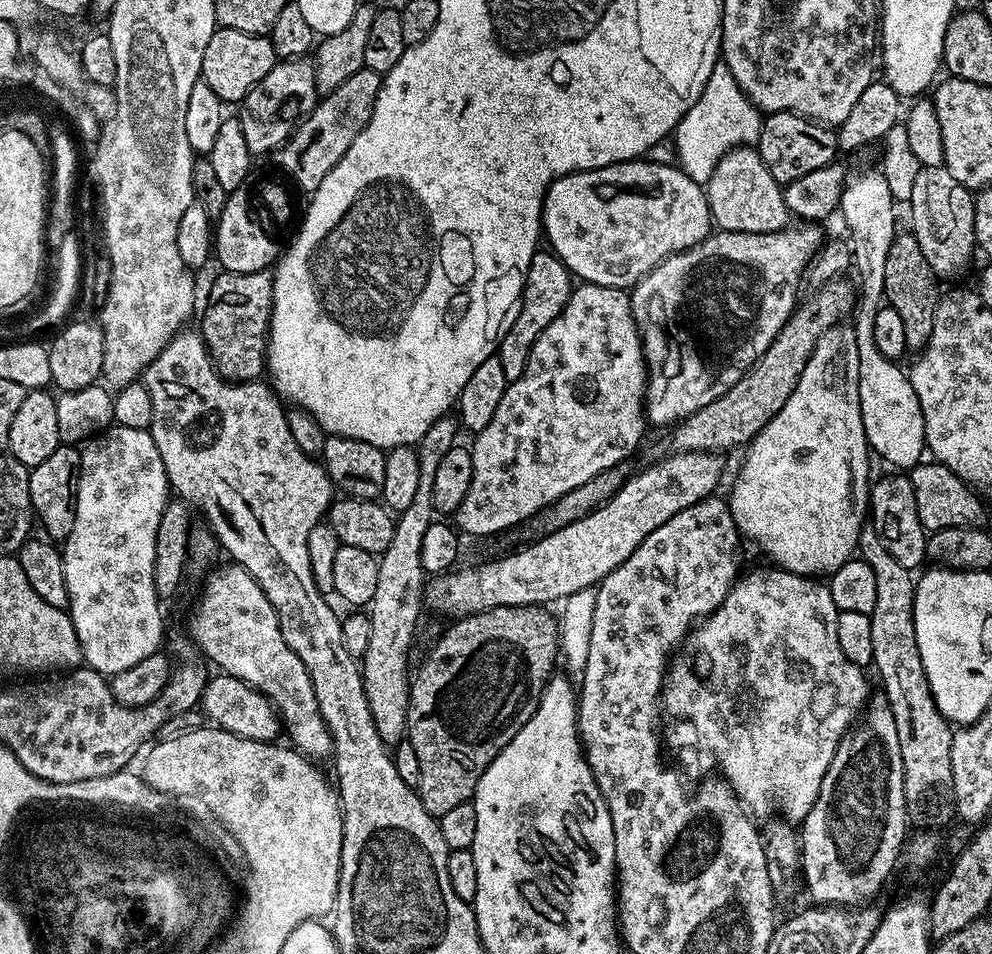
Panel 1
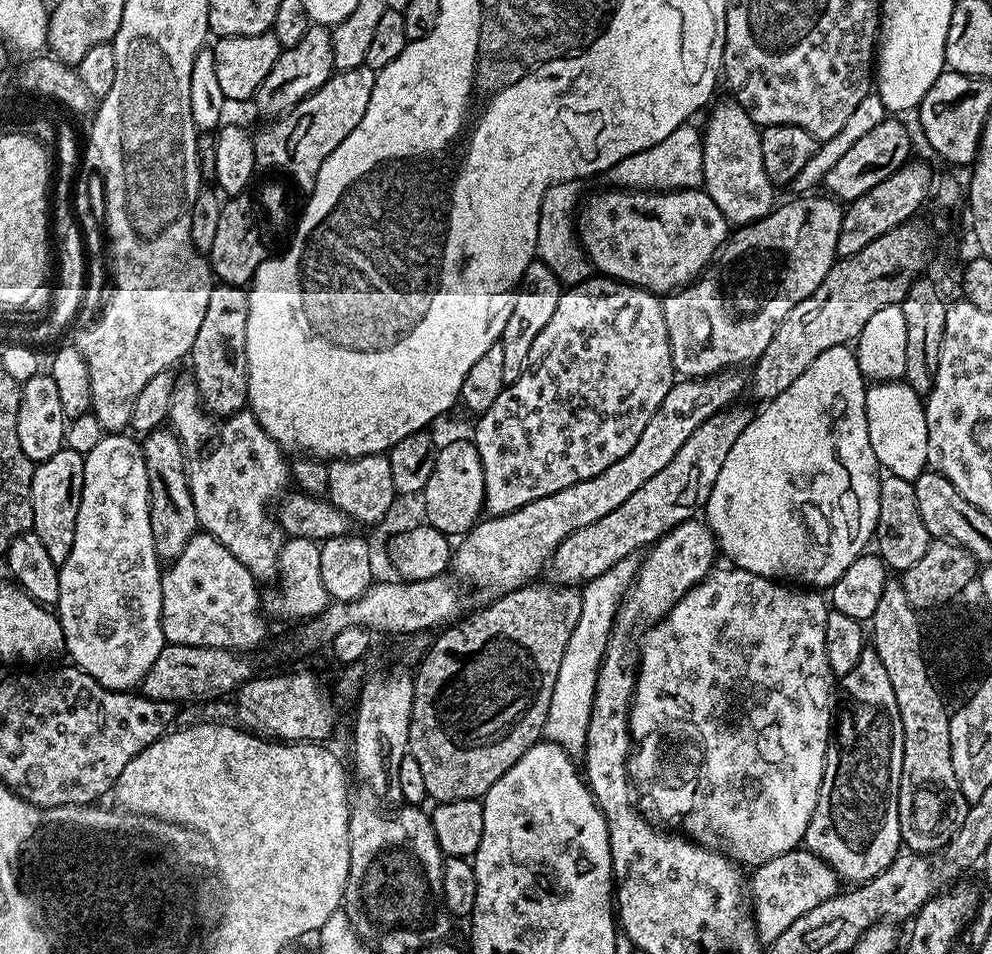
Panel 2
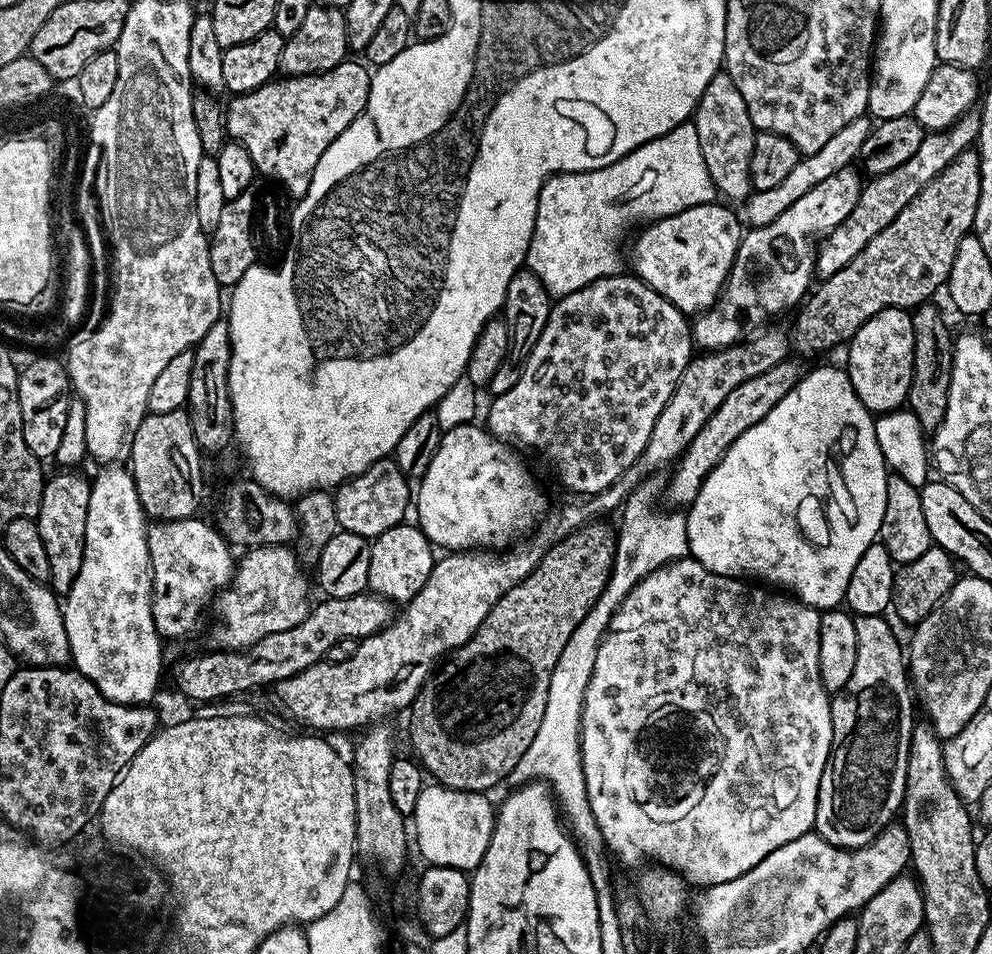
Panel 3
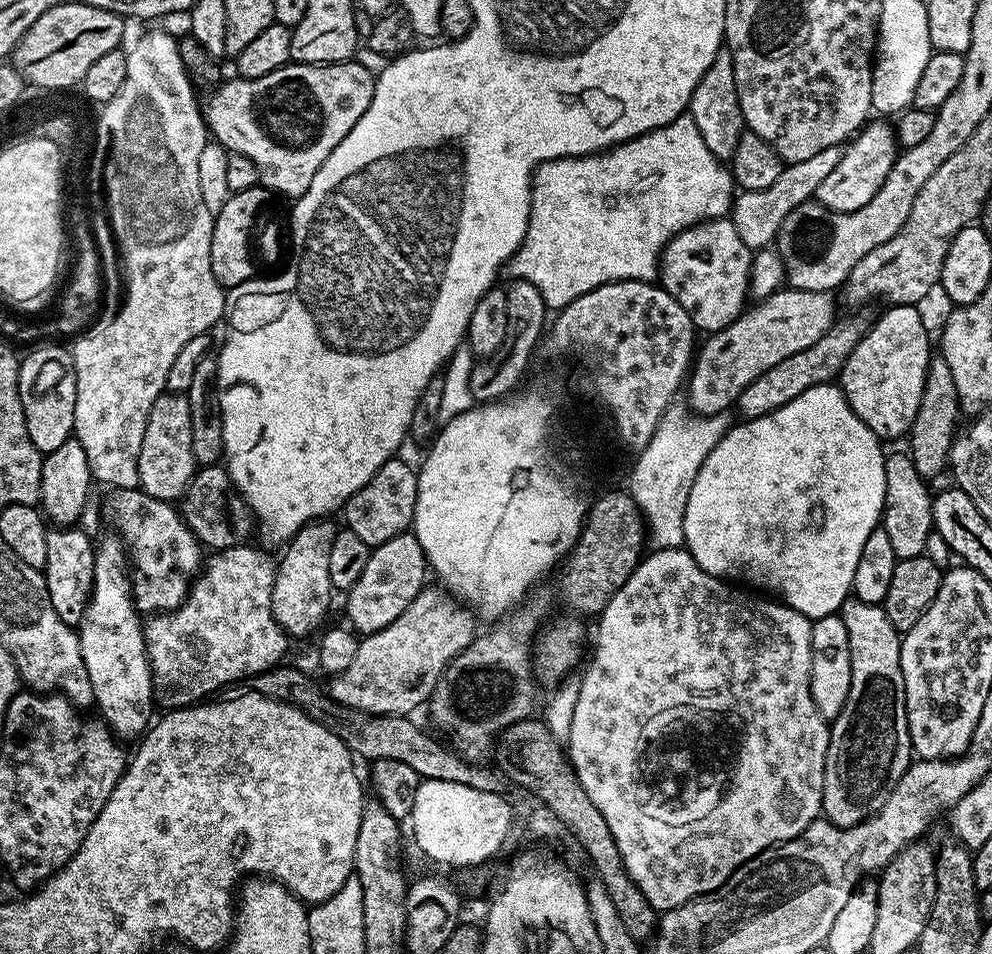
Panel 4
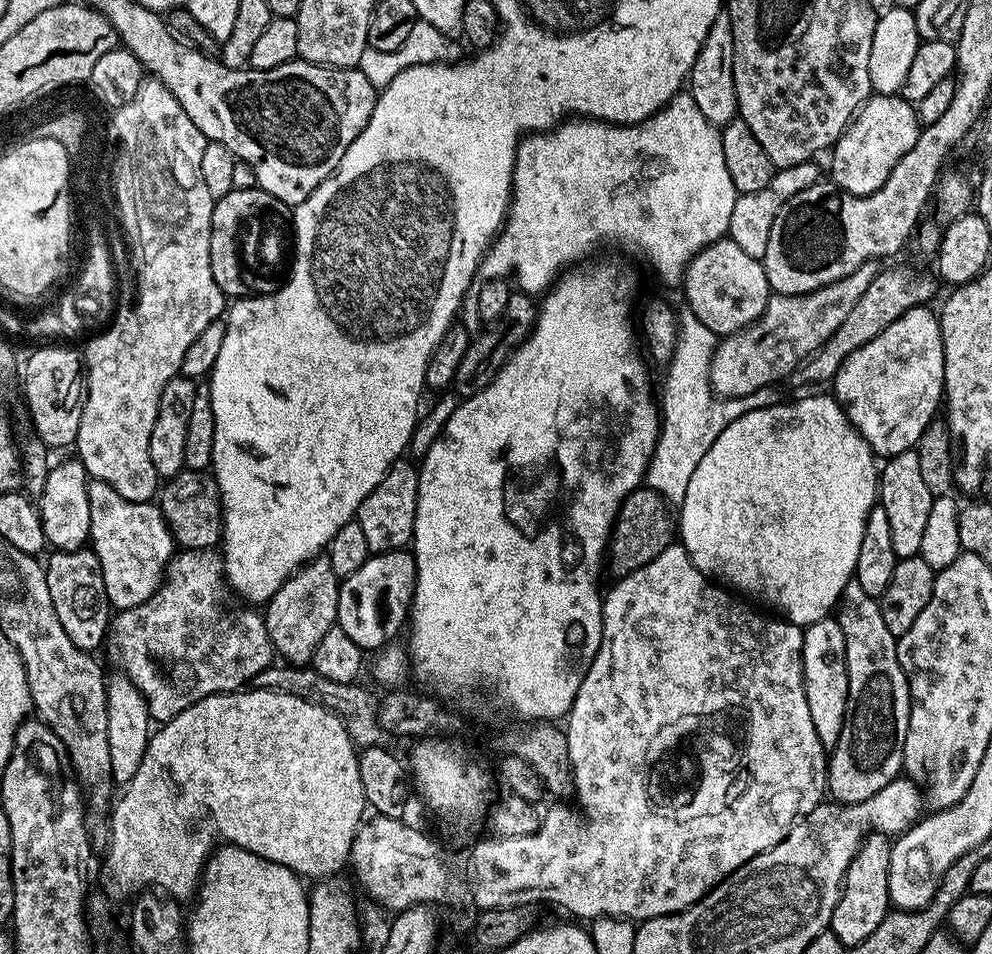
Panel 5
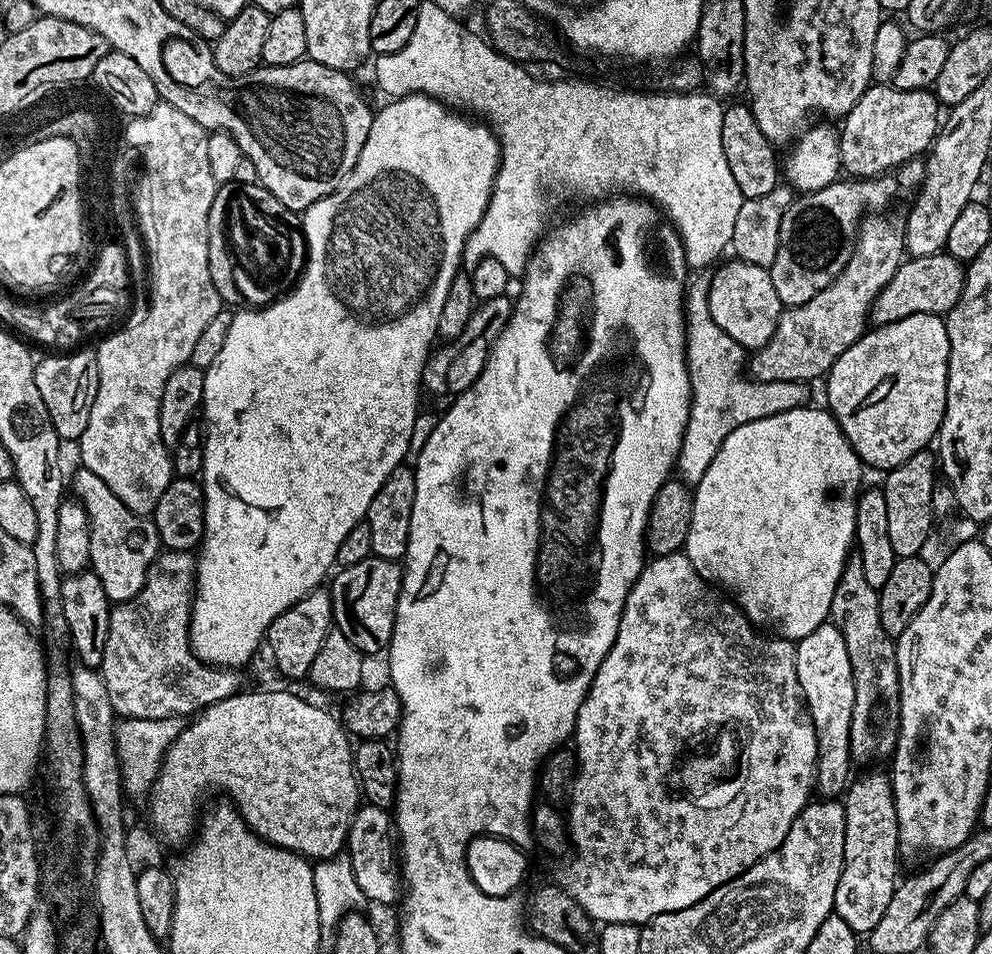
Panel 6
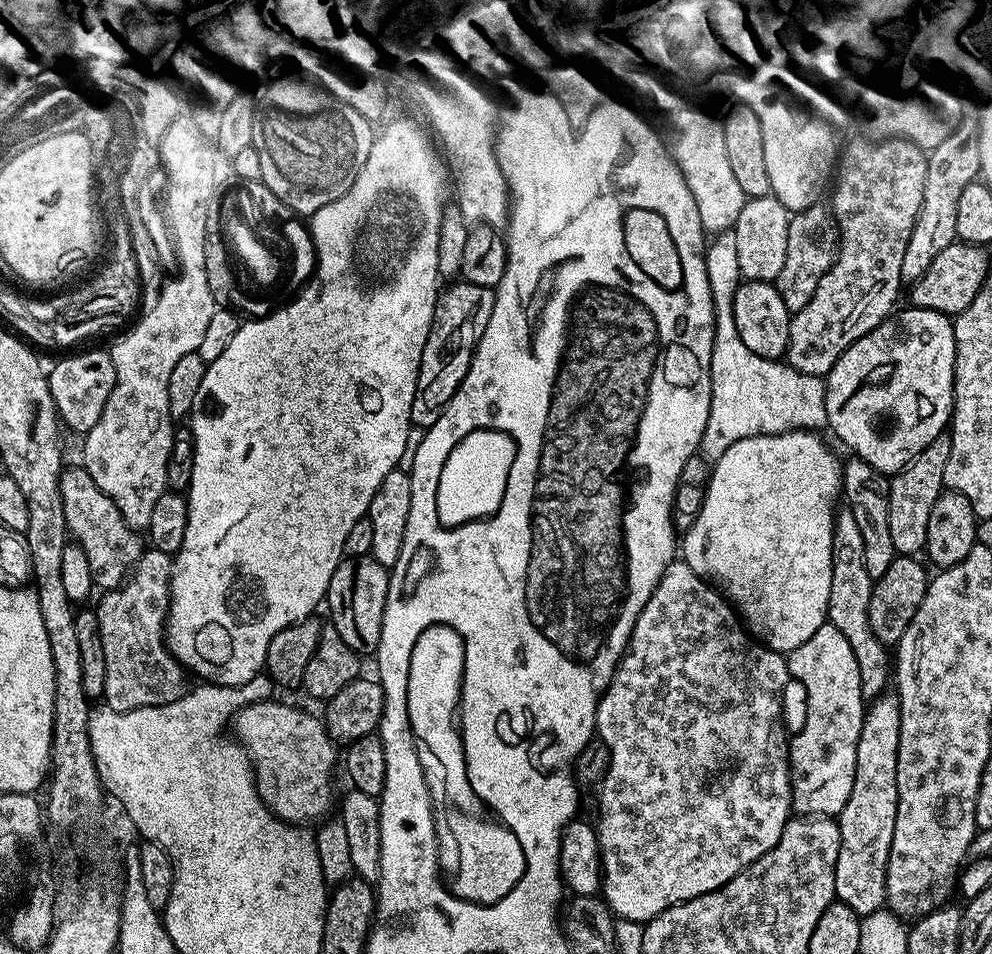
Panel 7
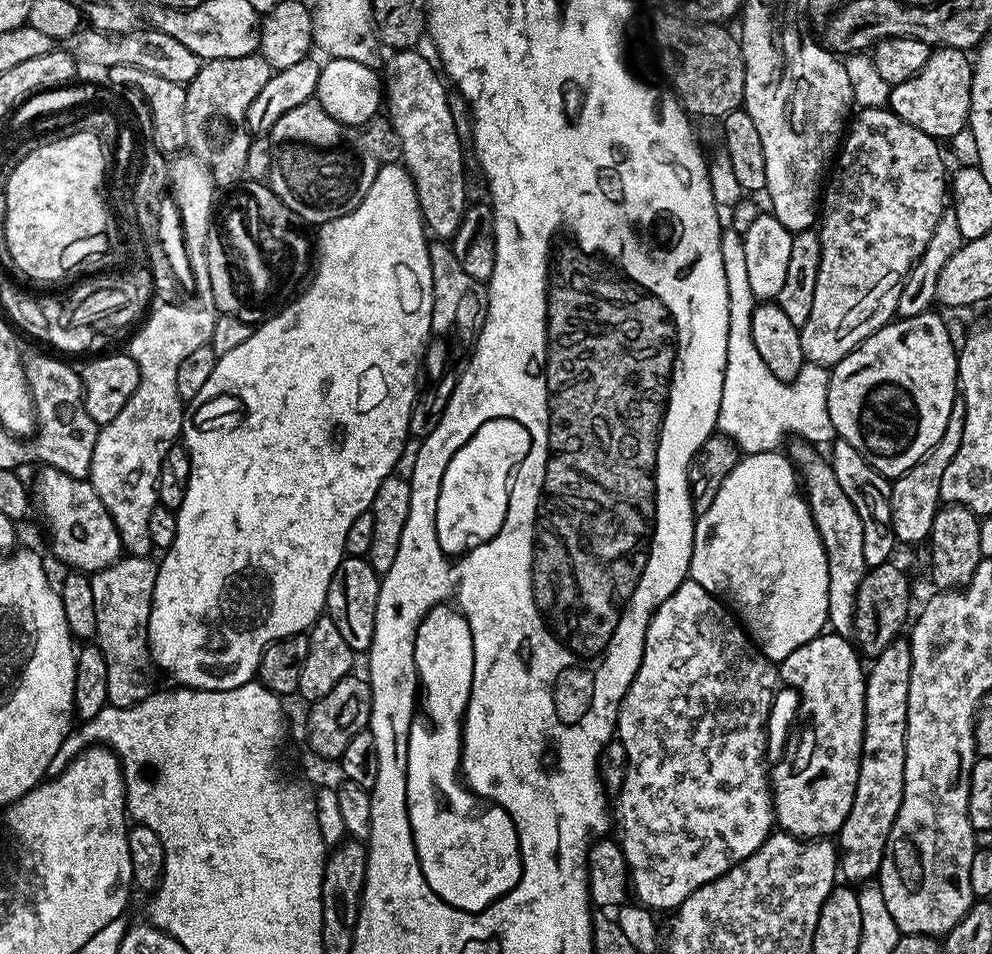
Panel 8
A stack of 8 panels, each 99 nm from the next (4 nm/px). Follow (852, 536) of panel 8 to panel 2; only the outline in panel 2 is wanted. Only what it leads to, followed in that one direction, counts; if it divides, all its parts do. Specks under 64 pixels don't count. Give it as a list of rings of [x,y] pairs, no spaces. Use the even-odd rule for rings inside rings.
[[[872,646],[862,650],[862,658],[850,674],[842,677],[844,696],[849,704],[844,708],[844,717],[839,717],[834,728],[828,758],[824,761],[824,777],[802,844],[807,851],[822,858],[836,871],[841,881],[863,882],[873,880],[894,862],[902,850],[898,826],[898,786],[902,778],[902,718],[898,714],[898,698],[894,698],[894,685],[886,666]]]

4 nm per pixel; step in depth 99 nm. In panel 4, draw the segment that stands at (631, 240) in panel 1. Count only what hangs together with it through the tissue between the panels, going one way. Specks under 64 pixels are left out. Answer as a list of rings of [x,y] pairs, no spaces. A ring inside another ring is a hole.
[[[731,219],[704,220],[682,230],[667,244],[660,258],[658,280],[676,298],[682,310],[690,314],[692,325],[701,333],[711,334],[730,326],[730,322],[746,310],[753,255],[753,249],[738,238],[738,230],[734,230]]]

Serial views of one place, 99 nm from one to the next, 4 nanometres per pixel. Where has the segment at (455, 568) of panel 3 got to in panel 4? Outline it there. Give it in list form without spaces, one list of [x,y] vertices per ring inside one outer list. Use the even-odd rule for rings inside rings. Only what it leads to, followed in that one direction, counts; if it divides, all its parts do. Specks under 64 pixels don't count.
[[[785,286],[779,292],[770,294],[762,301],[753,303],[730,326],[711,333],[704,345],[699,345],[694,359],[690,365],[690,375],[686,380],[686,392],[688,388],[688,400],[691,411],[698,416],[719,416],[727,413],[736,400],[754,382],[754,378],[762,378],[770,366],[778,366],[778,362],[790,358],[790,354],[798,354],[798,350],[806,350],[826,334],[838,319],[836,312],[836,300],[832,292],[811,292],[810,290],[798,290],[791,286]],[[435,587],[421,588],[390,626],[369,632],[360,640],[354,662],[331,677],[332,685],[326,688],[329,697],[342,707],[380,716],[407,717],[419,704],[427,705],[448,663],[478,635],[473,609],[443,587]]]

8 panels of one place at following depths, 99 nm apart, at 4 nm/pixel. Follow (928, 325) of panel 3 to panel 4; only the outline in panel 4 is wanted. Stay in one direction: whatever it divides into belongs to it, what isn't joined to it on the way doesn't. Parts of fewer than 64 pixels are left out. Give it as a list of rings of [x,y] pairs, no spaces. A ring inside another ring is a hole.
[[[938,354],[933,355],[926,370],[926,386],[922,386],[922,402],[918,402],[918,414],[914,414],[914,422],[906,437],[906,451],[914,462],[914,470],[922,474],[929,482],[935,476],[945,475],[949,467],[948,455],[958,435],[956,423],[962,417],[958,386],[954,386],[954,377],[950,375],[950,366]]]

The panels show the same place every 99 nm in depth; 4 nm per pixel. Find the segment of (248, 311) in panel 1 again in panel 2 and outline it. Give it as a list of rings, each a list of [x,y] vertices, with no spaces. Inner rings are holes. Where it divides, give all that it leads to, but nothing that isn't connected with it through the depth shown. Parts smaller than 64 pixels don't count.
[[[220,284],[213,287],[210,294],[210,303],[206,305],[206,314],[202,317],[202,327],[198,329],[198,338],[194,338],[194,346],[190,353],[190,361],[192,360],[191,379],[196,381],[196,389],[200,395],[203,407],[207,409],[211,415],[217,418],[225,416],[233,416],[236,412],[245,411],[248,403],[248,363],[246,362],[246,318],[248,317],[248,294],[244,288],[234,288],[230,284]]]

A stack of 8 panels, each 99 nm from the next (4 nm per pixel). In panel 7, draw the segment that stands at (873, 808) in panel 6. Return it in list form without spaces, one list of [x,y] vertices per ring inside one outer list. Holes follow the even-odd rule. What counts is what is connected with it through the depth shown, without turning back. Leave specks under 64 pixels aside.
[[[888,690],[867,705],[860,726],[856,752],[856,777],[850,798],[840,811],[840,849],[834,870],[836,900],[863,918],[886,904],[884,879],[898,810],[898,746],[900,745],[900,697]]]

